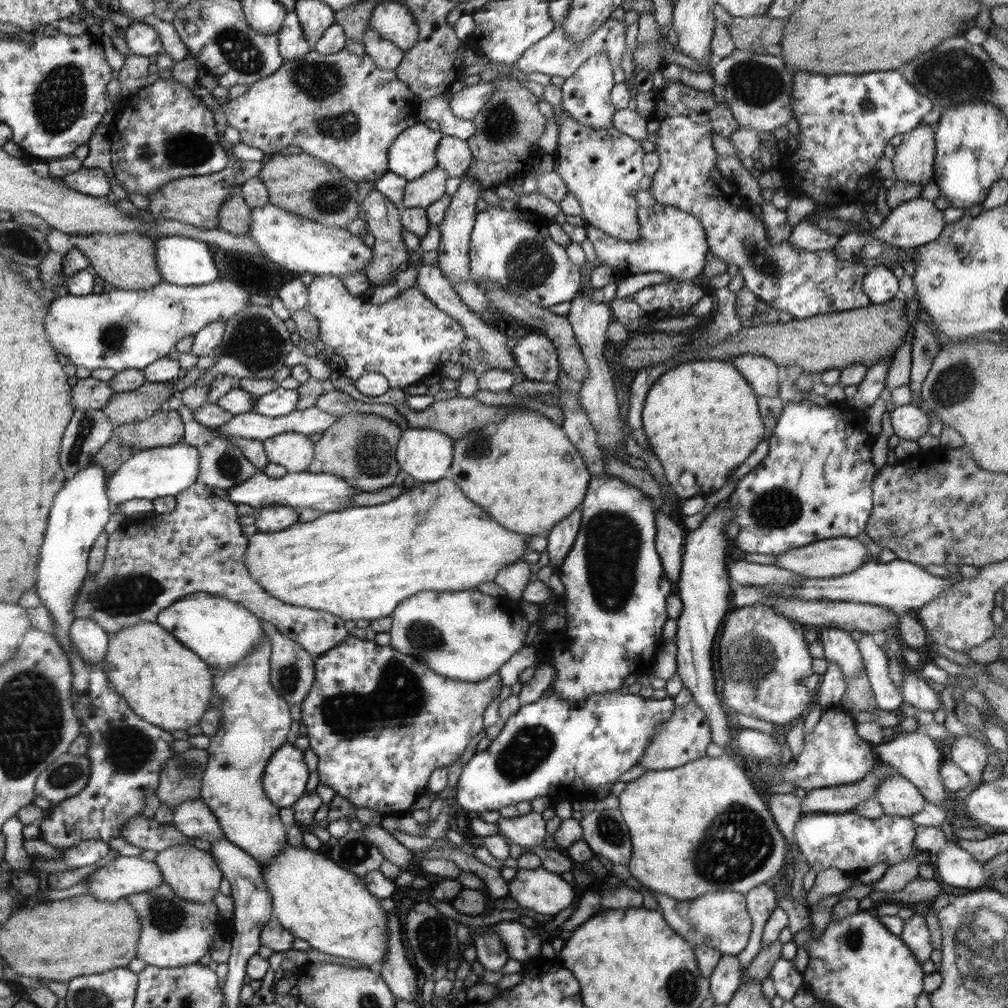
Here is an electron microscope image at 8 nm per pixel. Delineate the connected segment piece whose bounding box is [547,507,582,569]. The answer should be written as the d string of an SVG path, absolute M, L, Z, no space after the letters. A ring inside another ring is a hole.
M579 507L576 512L560 522L548 534L547 551L550 557L550 566L557 569L564 562L580 530L581 518L582 510Z

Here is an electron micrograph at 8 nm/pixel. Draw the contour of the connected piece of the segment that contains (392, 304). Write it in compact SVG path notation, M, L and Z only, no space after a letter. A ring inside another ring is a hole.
M321 275L315 277L307 289L309 293L306 308L319 322L319 339L324 342L326 348L333 348L335 350L335 354L339 354L342 358L344 358L346 365L344 366L344 371L340 371L339 373L353 381L360 379L360 376L366 375L366 373L379 373L388 380L390 388L404 389L405 387L414 385L414 382L422 381L422 378L424 378L426 374L434 372L438 366L441 366L440 354L442 354L444 350L452 350L452 348L456 348L458 344L462 343L463 340L468 337L464 328L461 327L461 324L452 319L451 316L448 316L448 313L444 313L442 309L439 309L434 301L428 300L428 298L424 296L424 293L417 287L416 282L413 287L402 291L394 299L386 302L385 304L379 305L372 304L369 300L365 300L362 296L354 298L354 296L347 291L346 287L344 287L342 280L338 279L336 276Z

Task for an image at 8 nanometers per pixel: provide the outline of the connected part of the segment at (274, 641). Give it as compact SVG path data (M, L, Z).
M259 620L271 644L271 684L288 704L300 706L315 679L315 656L284 636L270 622Z

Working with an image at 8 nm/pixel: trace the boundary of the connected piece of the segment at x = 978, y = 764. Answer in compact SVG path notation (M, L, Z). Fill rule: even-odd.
M968 733L949 746L951 762L965 772L972 787L983 782L983 770L988 765L989 756L984 744L986 743Z

